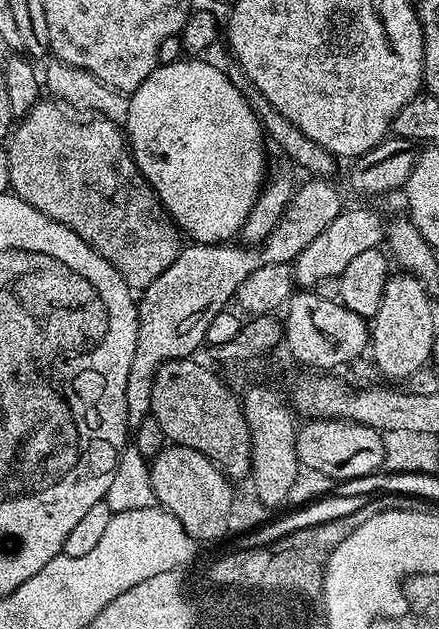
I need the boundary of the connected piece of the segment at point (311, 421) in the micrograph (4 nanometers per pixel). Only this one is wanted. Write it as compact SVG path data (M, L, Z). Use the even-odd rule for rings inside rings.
M309 418L296 431L296 451L301 467L318 470L333 480L364 478L384 466L384 434L366 424L348 422L345 418Z

